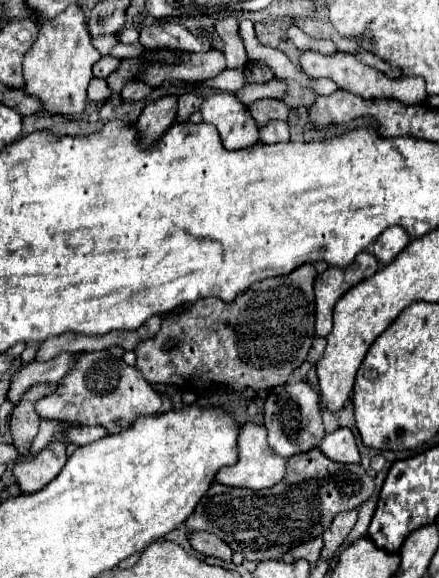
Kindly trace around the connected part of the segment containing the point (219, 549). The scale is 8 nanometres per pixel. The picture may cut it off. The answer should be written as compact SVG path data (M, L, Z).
M188 532L188 538L190 538L190 544L196 552L216 556L226 562L232 560L230 546L226 542L222 542L218 536L210 536L208 532Z

